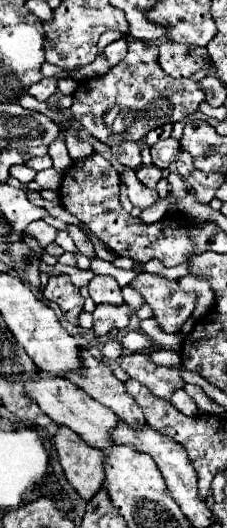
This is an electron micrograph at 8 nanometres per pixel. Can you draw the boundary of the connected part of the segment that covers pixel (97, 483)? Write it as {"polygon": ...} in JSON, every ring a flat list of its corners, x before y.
{"polygon":[[59,426,59,432,53,436,53,444,67,482,81,498,91,500,101,488,101,450,89,446,79,434,65,426]]}

